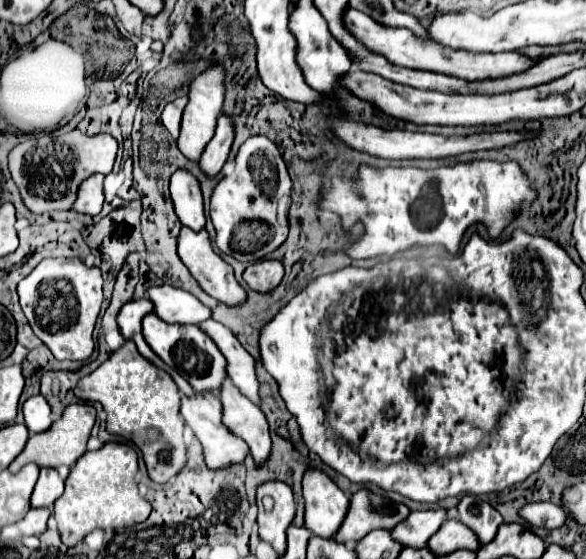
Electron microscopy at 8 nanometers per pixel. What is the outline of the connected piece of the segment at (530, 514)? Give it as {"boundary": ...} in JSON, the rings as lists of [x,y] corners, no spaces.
{"boundary":[[[528,503],[524,505],[518,515],[530,525],[530,527],[544,527],[544,529],[556,529],[562,527],[566,521],[566,511],[560,505],[554,503]]]}

